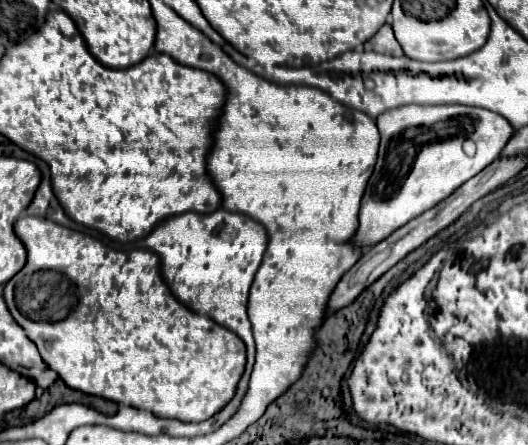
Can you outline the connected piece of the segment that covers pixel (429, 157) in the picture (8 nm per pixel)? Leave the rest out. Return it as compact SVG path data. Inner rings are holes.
M404 105L382 113L376 125L382 141L378 163L360 207L356 243L362 247L380 243L414 217L444 201L462 183L490 165L512 137L512 127L504 117L468 105ZM466 139L476 143L476 153L472 157L462 151Z

